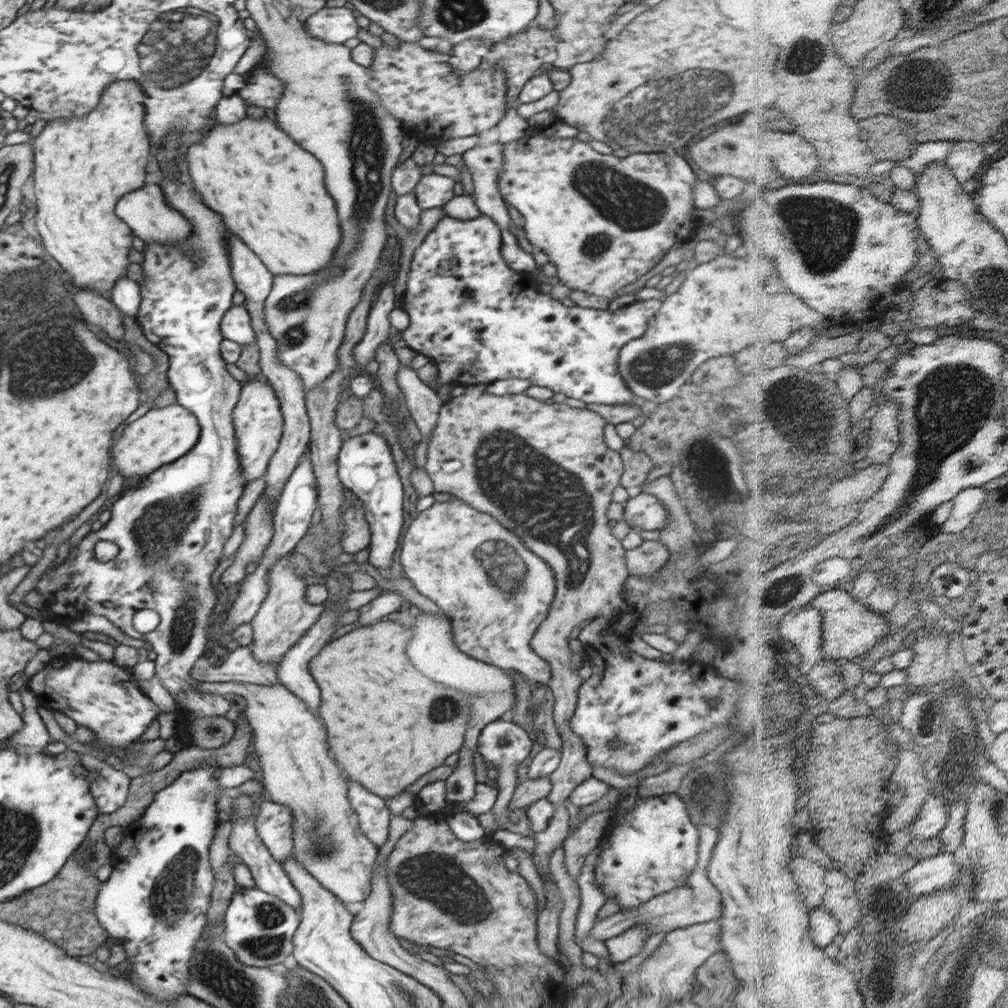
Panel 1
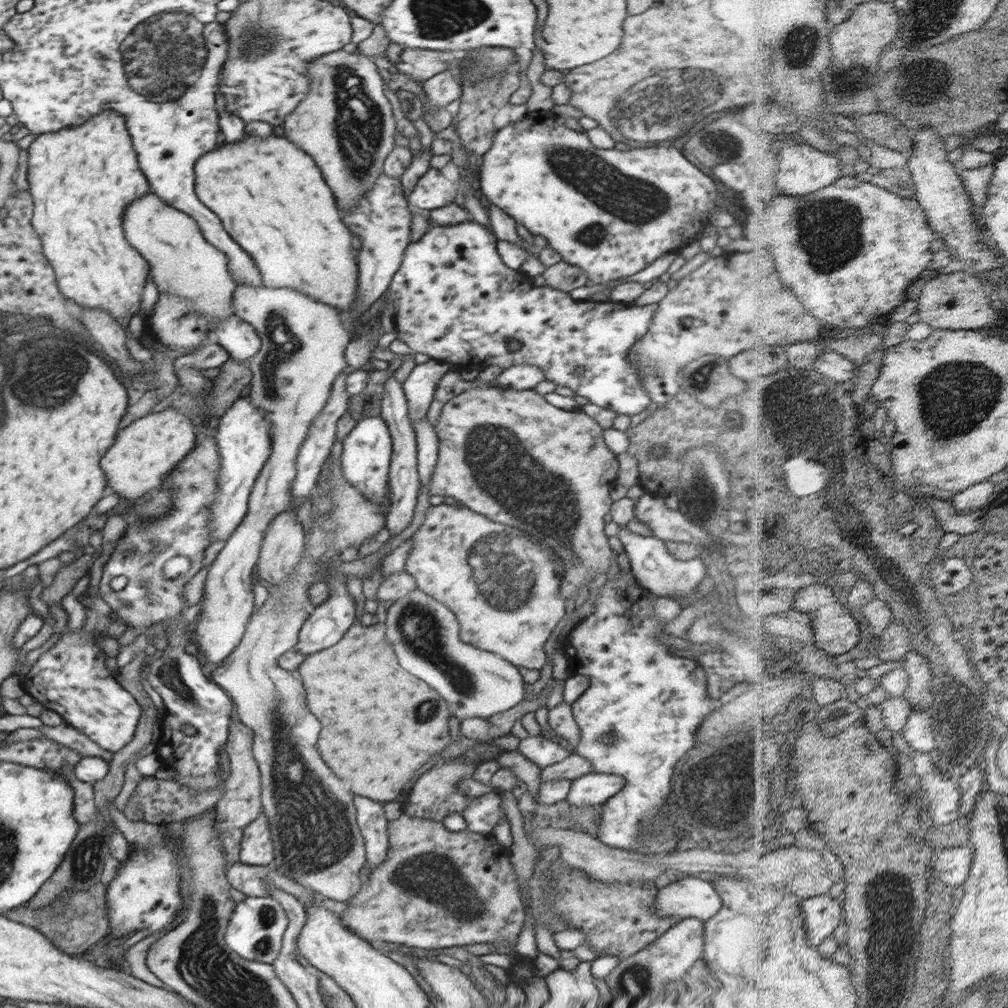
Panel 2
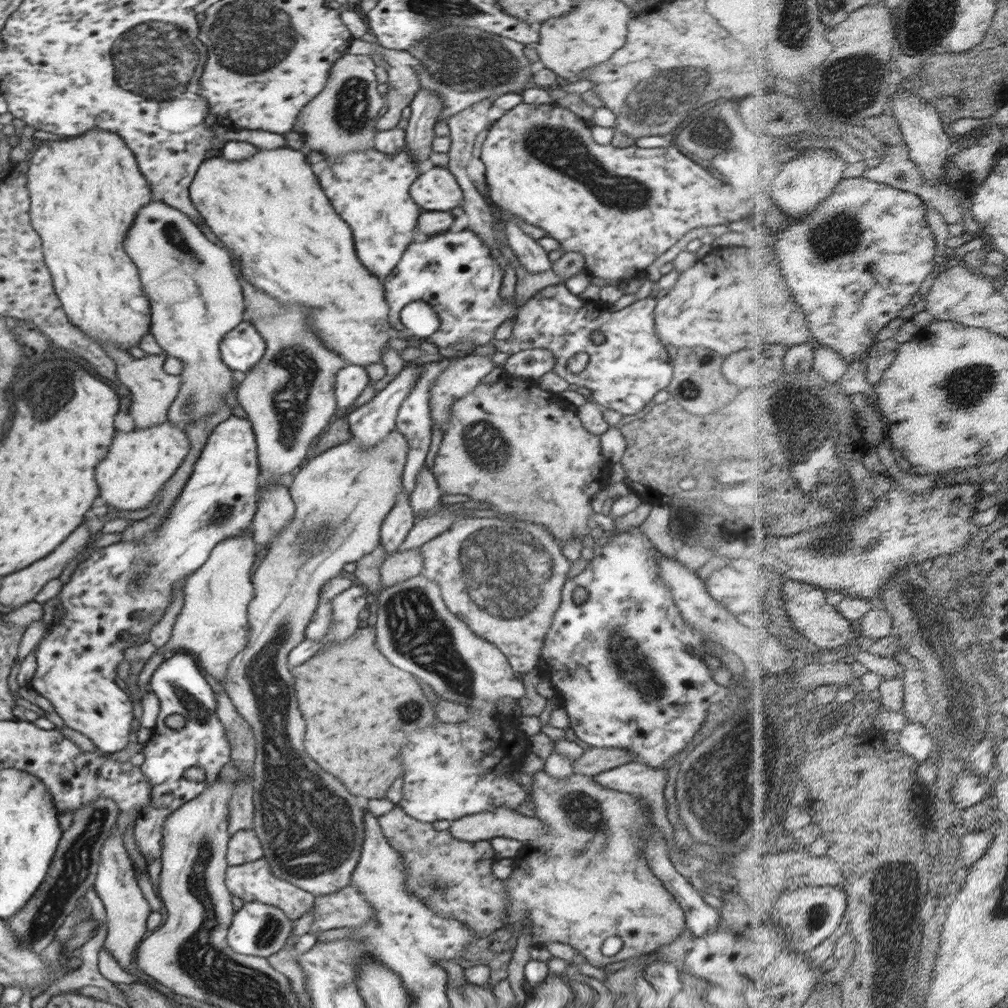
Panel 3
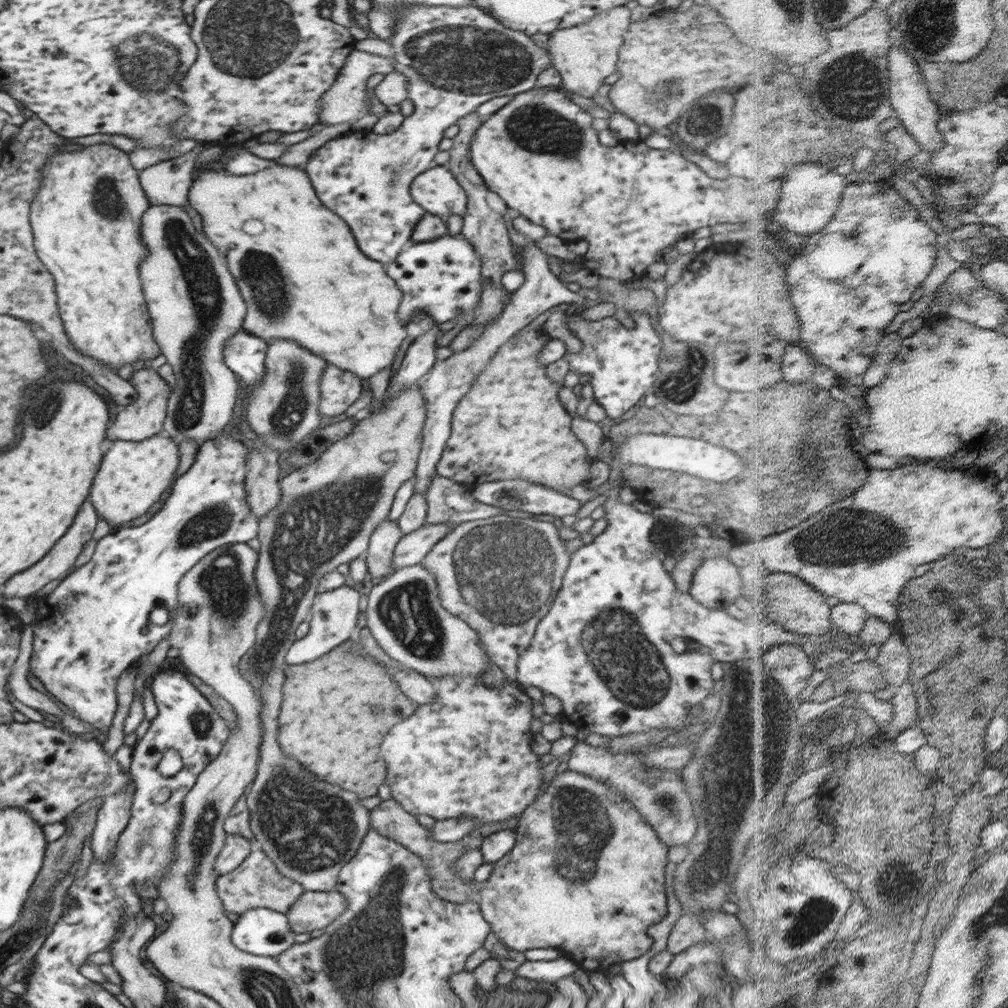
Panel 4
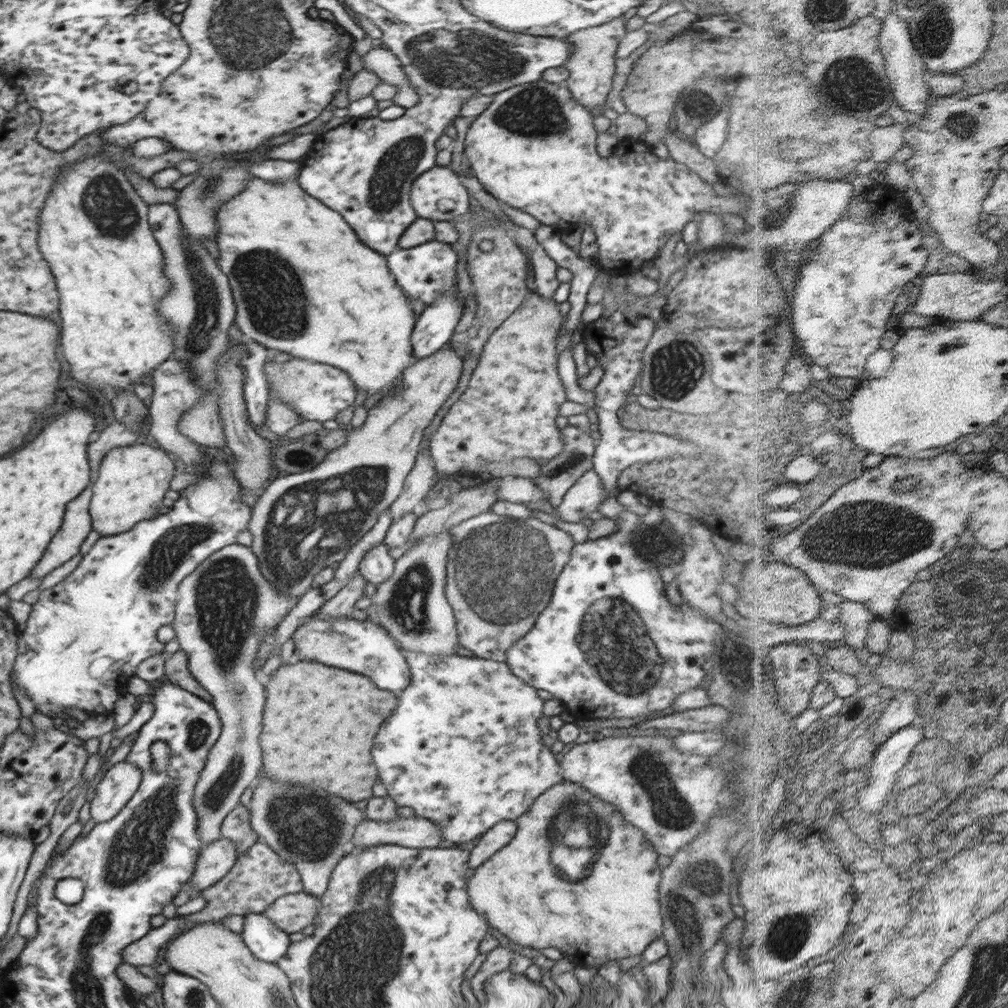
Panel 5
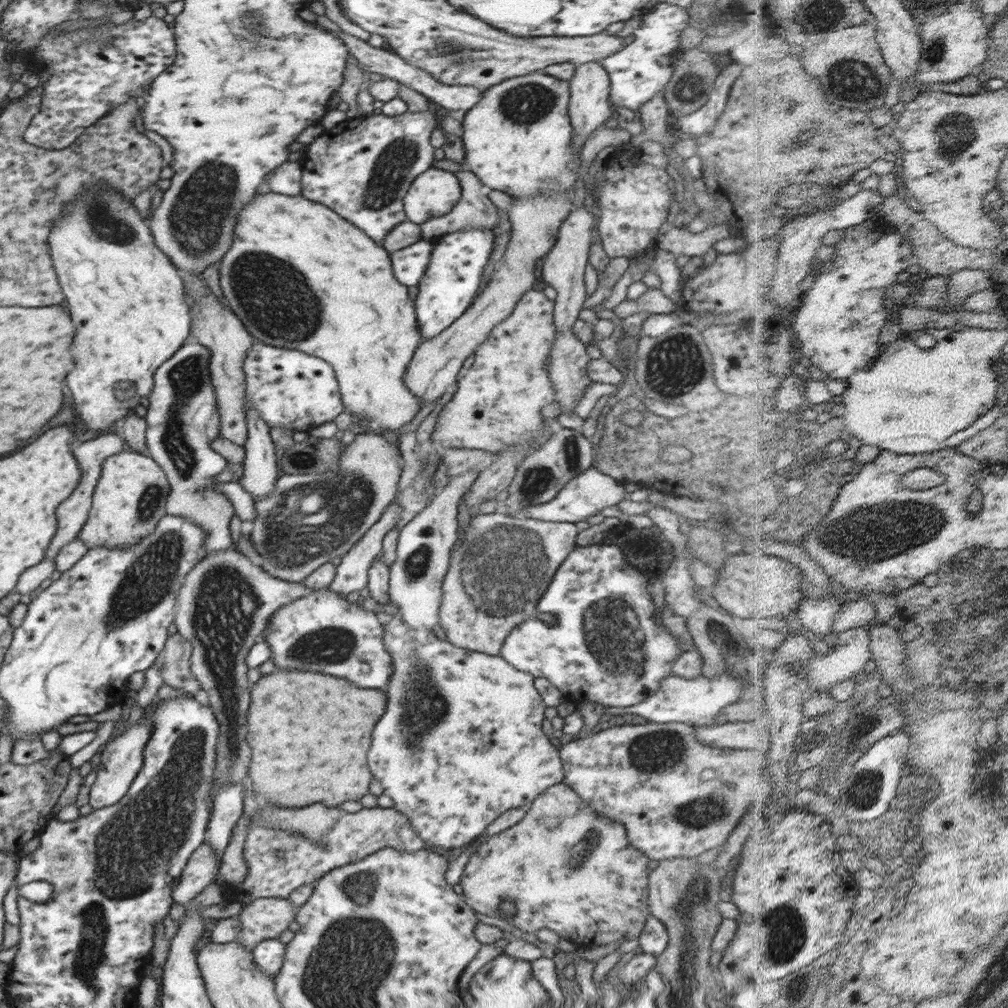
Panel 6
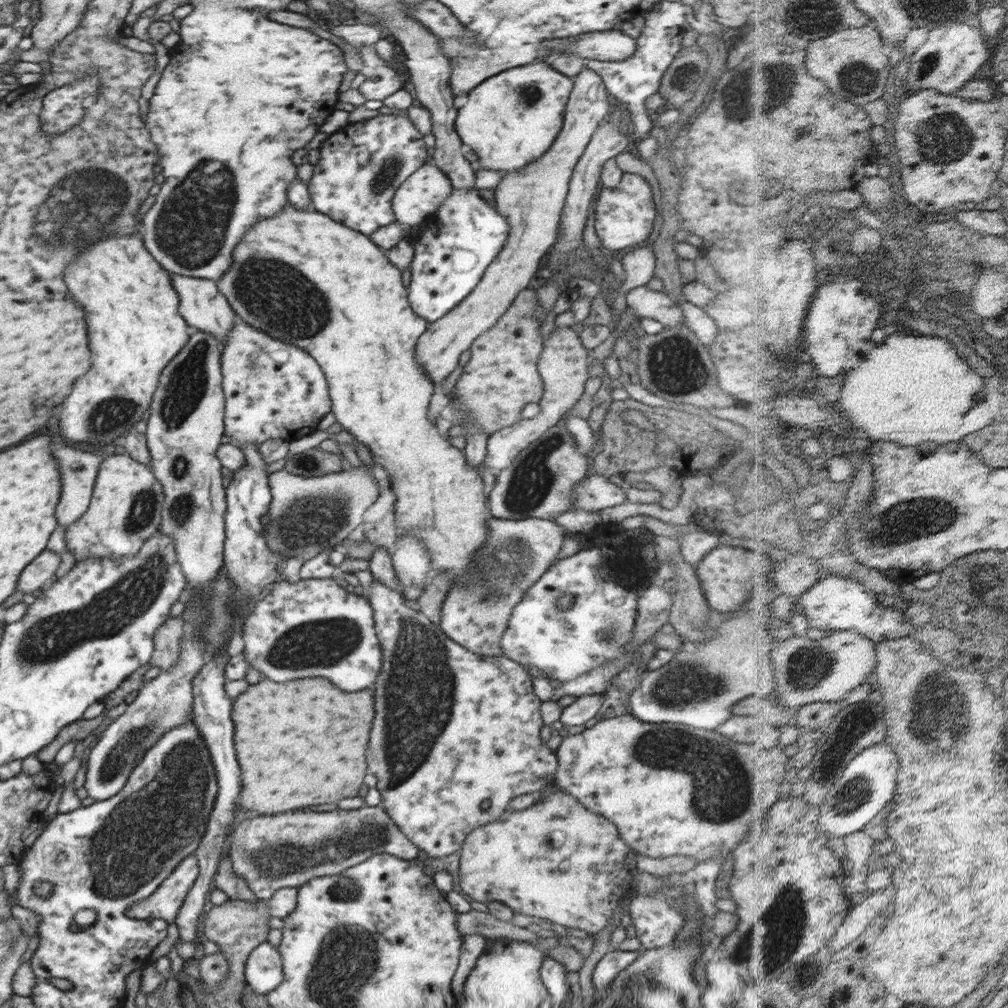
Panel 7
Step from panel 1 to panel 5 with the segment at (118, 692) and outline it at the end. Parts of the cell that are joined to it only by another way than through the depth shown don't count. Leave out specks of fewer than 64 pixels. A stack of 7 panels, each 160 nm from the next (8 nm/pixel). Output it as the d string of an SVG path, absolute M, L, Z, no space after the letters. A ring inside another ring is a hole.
M221 456L216 457L210 462L210 466L206 468L206 472L200 472L195 484L179 490L180 497L173 504L169 513L158 514L158 516L150 520L143 520L135 524L128 532L121 532L112 536L99 536L94 546L82 557L78 567L72 573L56 584L54 587L44 589L39 595L38 601L32 604L32 611L26 628L20 632L18 639L17 655L13 664L12 677L15 683L26 693L34 702L39 713L50 716L51 712L61 712L62 708L79 708L86 713L92 714L108 714L114 709L115 702L119 695L117 688L119 683L125 683L131 676L136 674L137 666L146 660L149 656L164 653L164 643L158 641L156 632L162 626L173 624L175 619L175 607L177 605L177 588L180 581L196 570L196 567L206 560L211 554L219 551L221 548L236 543L236 537L242 530L246 530L249 520L251 519L251 506L244 504L241 499L241 485L235 479L232 460Z

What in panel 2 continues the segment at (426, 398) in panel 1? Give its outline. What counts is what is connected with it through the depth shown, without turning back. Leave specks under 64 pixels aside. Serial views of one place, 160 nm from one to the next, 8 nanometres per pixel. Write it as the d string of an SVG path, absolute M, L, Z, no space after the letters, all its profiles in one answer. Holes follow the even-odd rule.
M428 419L415 422L413 426L417 436L417 470L420 486L430 487L430 478L437 463L439 438Z

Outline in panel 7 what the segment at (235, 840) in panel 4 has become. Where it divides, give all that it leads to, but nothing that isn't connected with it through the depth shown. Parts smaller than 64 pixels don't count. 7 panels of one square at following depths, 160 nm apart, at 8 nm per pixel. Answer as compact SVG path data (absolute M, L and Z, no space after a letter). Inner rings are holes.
M194 853L189 855L186 859L182 860L178 866L174 869L174 872L170 874L170 877L166 878L158 889L148 896L148 899L136 901L128 910L127 915L129 917L135 917L136 919L164 919L168 924L172 921L175 922L178 911L181 909L182 903L199 874L198 860Z

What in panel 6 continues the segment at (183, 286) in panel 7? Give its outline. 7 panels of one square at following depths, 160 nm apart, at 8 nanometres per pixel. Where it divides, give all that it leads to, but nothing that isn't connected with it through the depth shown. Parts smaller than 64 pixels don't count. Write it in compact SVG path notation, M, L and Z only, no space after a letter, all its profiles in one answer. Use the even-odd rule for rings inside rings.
M212 292L199 296L195 304L190 303L190 310L191 339L195 339L212 353L209 370L220 409L220 436L244 447L248 438L248 427L244 411L245 377L242 363L257 341L247 332L238 316L229 307L224 307Z

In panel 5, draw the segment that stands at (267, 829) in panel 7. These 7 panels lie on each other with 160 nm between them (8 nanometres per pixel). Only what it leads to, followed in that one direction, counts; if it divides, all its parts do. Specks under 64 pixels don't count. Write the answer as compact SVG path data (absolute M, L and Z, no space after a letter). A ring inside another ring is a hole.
M399 817L396 821L380 823L364 818L352 833L353 848L370 848L396 844L405 848L437 848L442 832L430 820L422 817ZM258 840L244 856L237 858L235 866L224 879L200 893L207 901L206 907L189 915L176 914L172 919L182 919L192 924L218 923L231 914L244 917L248 913L262 913L280 899L280 896L296 894L301 892L302 888L304 887L296 865L285 862L280 854L274 853L266 843Z

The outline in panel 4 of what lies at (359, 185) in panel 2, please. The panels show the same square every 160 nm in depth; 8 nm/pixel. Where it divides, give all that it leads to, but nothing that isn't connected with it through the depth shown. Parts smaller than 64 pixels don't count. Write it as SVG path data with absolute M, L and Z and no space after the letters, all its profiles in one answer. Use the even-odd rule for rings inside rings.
M354 49L344 62L344 66L339 70L339 74L333 85L323 94L323 98L319 100L319 111L317 122L327 124L327 126L336 126L336 124L344 124L344 122L352 122L351 128L359 126L367 122L368 115L372 115L374 109L367 103L366 90L367 80L373 74L387 75L394 70L392 62L394 59L387 56L378 56L369 52L362 52Z

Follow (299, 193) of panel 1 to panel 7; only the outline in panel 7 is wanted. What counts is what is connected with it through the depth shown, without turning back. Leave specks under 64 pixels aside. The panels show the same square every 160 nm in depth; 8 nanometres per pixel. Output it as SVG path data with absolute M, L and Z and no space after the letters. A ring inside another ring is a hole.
M288 202L277 215L259 220L258 223L247 228L244 238L240 240L240 244L235 246L232 267L228 268L219 278L217 287L228 299L235 314L246 324L251 325L252 328L258 328L260 332L264 332L264 335L308 352L308 355L316 360L329 386L332 414L344 430L348 430L348 433L353 434L356 440L369 448L374 460L386 472L390 487L396 493L395 511L398 534L406 536L414 533L423 540L423 543L426 543L434 570L439 570L440 573L451 573L454 577L454 585L456 583L467 585L475 569L475 556L482 550L483 544L487 542L488 535L490 535L488 518L491 516L491 510L487 504L488 496L484 494L484 483L478 474L478 468L473 468L471 464L468 464L462 449L450 445L449 439L440 435L437 425L428 416L429 405L434 394L434 383L430 381L430 377L424 371L424 366L420 365L419 357L416 356L416 340L424 335L429 322L420 318L412 310L407 288L402 283L402 271L388 260L386 251L374 244L369 236L344 226L331 216L314 209L299 209Z

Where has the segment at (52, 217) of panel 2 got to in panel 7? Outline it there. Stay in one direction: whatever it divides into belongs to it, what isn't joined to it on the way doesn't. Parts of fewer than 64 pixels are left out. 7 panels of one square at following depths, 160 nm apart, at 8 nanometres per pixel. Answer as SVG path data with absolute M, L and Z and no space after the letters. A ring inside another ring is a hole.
M140 232L128 236L107 236L96 244L81 249L68 263L63 276L68 292L84 310L88 320L88 346L92 352L92 368L76 380L72 394L66 396L60 410L60 434L66 440L108 444L121 442L130 429L149 410L159 378L180 350L189 342L190 327L179 313L180 297L173 287L169 273L144 246Z

